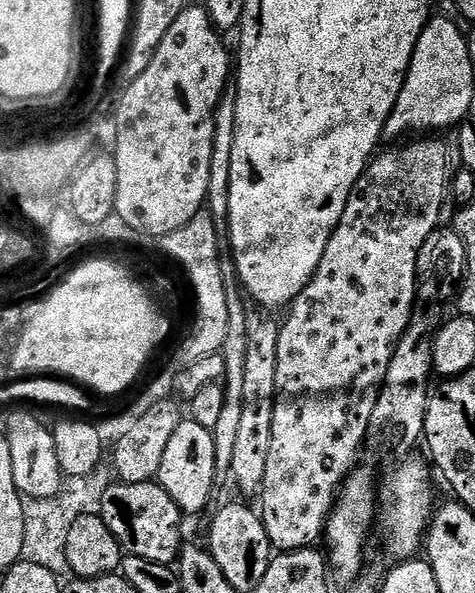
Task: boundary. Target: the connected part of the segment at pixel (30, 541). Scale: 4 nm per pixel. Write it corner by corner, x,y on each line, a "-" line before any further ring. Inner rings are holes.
103,462
89,476
72,476
65,480
65,488
46,499
34,499
23,496
25,537
22,556
25,560
38,563
52,573
66,573
68,561
66,541
72,524
84,514
99,514
104,493
117,480
116,470
111,462

